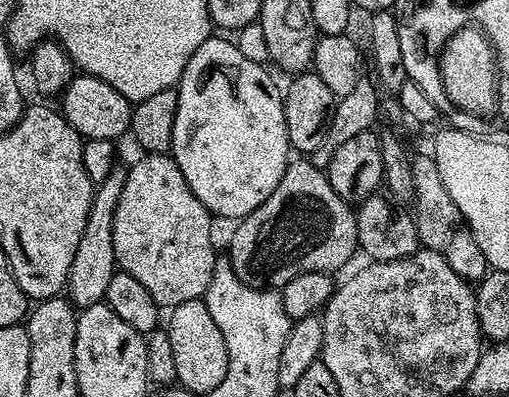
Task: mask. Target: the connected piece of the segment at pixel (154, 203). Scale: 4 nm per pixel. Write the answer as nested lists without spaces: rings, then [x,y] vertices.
[[[145,153],[141,155],[141,158],[133,166],[128,166],[123,185],[123,195],[119,195],[119,203],[115,207],[113,234],[115,235],[115,259],[120,272],[135,275],[135,279],[139,279],[139,283],[143,283],[143,287],[147,287],[147,292],[151,294],[151,299],[155,299],[158,307],[172,307],[179,303],[204,298],[207,287],[211,283],[213,268],[219,260],[219,253],[213,250],[213,224],[215,224],[215,221],[208,207],[199,203],[195,191],[191,191],[191,187],[187,187],[187,179],[183,179],[183,171],[179,171],[179,163],[175,163],[175,159],[169,153]]]

